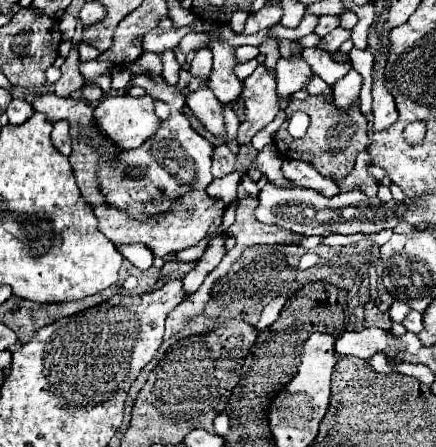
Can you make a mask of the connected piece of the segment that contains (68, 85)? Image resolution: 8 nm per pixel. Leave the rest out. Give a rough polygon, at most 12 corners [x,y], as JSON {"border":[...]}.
{"border":[[78,44],[66,58],[60,80],[54,84],[58,96],[70,96],[82,88],[82,74],[78,70]]}

